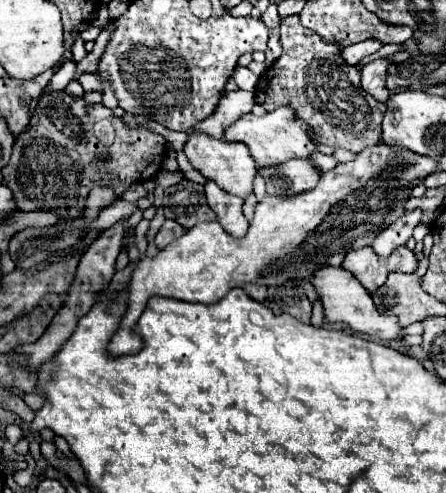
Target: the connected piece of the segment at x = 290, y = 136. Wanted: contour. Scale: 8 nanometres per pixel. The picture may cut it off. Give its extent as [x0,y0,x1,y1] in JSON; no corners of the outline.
[223,107,317,167]

